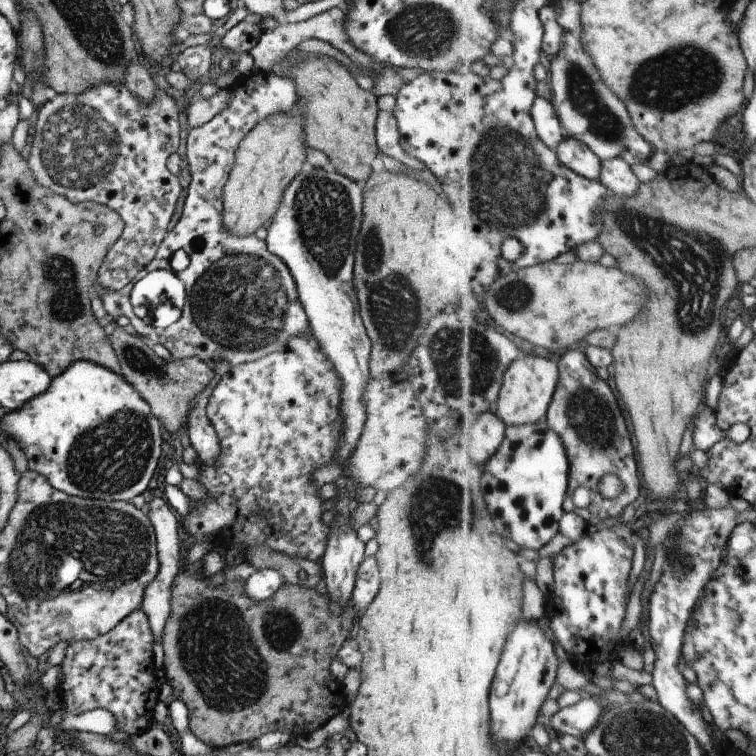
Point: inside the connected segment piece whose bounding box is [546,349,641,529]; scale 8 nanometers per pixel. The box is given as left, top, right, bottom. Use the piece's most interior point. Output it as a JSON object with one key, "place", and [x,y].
{"place":[585,412]}

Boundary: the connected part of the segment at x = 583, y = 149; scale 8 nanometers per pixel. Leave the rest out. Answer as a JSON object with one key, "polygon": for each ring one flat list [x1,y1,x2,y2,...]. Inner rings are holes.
{"polygon":[[567,136,556,150,558,151,559,160,573,172,592,181,601,180,602,160,588,144,577,140,577,138]]}

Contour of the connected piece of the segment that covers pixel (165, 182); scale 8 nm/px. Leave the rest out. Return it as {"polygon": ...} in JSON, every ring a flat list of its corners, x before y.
{"polygon":[[99,82,78,94,56,94,37,112,30,154,26,159,37,184,73,204,89,201,107,206,123,221,121,236,109,247,97,269,96,280,102,290,128,287,156,256,158,246,167,234,167,224,181,192,179,178,165,167,167,156,179,145,178,110,176,100,157,87,153,100,145,104,137,100,122,82]]}

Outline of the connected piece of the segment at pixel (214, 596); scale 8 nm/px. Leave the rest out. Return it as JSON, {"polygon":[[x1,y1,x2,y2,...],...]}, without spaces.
{"polygon":[[183,539,181,541,181,548,181,552,179,552,179,558,181,558,179,572,177,572,177,576,175,576,171,588,169,588,169,592,171,592,169,616,165,621,160,638,163,651,161,671,164,680,171,686,174,698,181,700,188,710,189,730,200,741,203,741,210,747,219,749,225,748,225,746,233,746,233,743,237,742,250,742,254,738,261,736,261,734,275,730,277,732,289,732,291,737,304,734,309,735,325,725,330,718,339,715,347,705,347,700,342,682,333,680,329,675,329,664,337,656,339,648,343,646,343,641,347,638,352,624,357,619,358,612,355,610,352,600,349,600,343,606,341,614,329,614,329,597,321,588,308,589,283,583,281,588,273,596,267,598,267,600,253,602,243,592,243,580,224,580,221,585,215,586,215,588,212,585,207,586,208,582,203,574,201,574,200,561,182,566,183,562,185,562,186,551,189,549,188,544]]}

